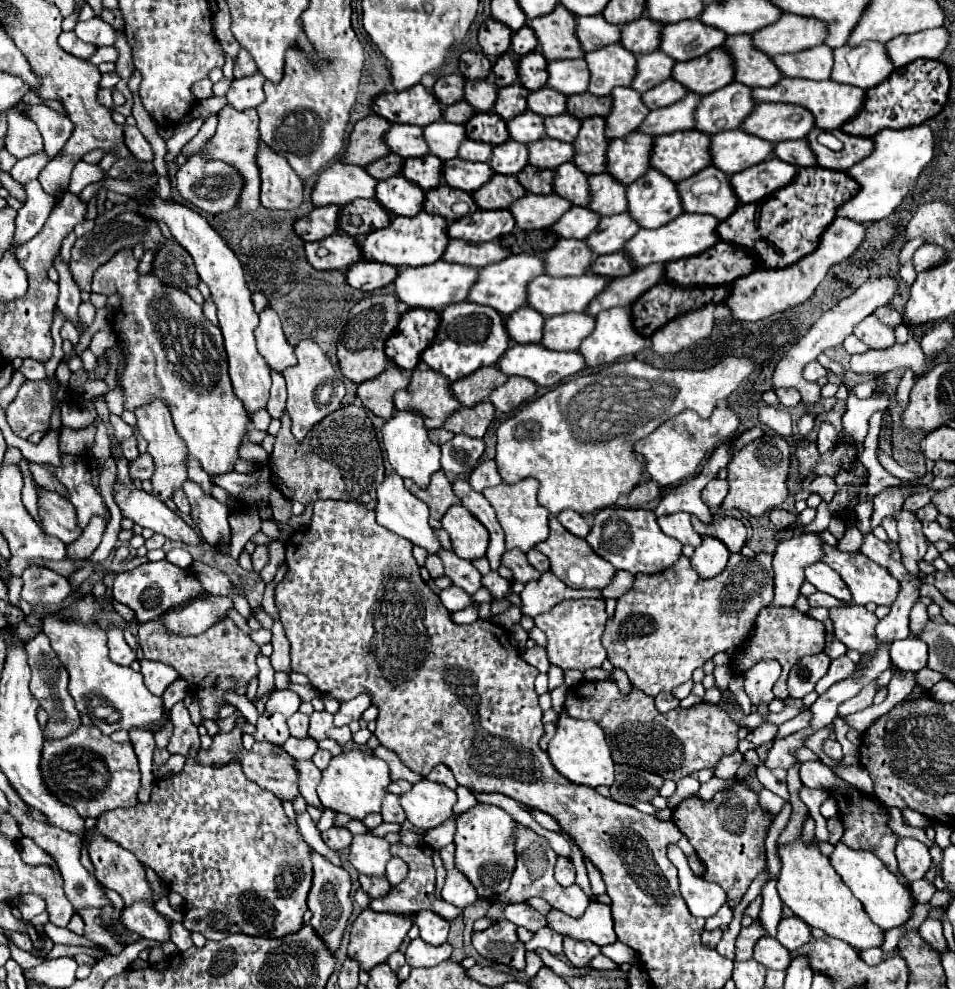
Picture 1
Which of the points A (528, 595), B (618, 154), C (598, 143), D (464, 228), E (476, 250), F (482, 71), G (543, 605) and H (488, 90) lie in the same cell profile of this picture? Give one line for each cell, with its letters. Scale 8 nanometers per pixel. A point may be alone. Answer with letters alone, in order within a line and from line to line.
A G
B
C
D
E
F
H

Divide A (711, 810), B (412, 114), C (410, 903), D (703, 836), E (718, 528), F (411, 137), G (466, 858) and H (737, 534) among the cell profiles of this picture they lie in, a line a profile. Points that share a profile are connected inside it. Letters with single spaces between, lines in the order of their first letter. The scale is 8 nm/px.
A D
B
C
E H
F
G

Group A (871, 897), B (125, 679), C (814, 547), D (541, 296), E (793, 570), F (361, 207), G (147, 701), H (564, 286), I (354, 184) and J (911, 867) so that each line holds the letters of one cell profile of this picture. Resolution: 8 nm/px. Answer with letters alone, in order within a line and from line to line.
A
B G
C E
D H
F
I
J

